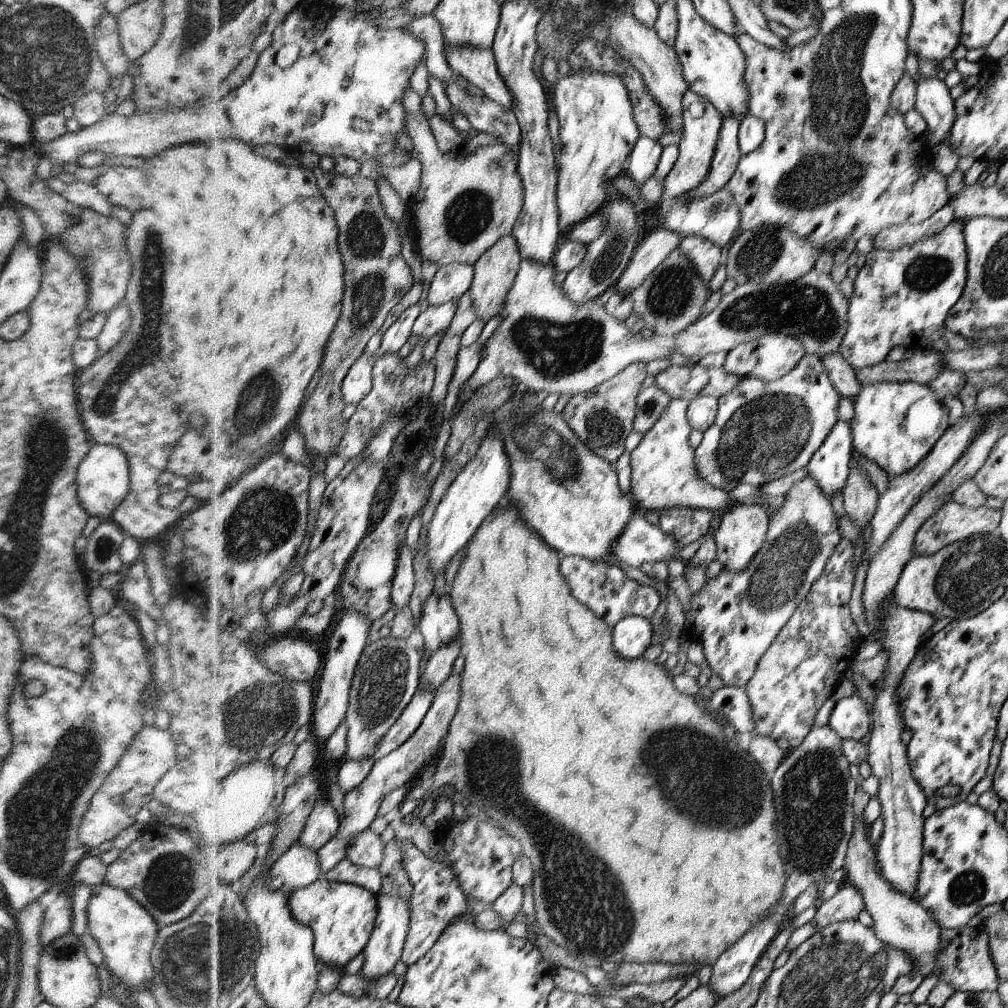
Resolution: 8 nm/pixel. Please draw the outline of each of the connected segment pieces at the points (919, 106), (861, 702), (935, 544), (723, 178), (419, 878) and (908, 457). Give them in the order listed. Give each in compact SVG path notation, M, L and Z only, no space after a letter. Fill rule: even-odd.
M922 74L917 84L915 109L926 121L924 134L930 146L948 144L954 121L957 120L956 102L950 97L950 87L943 80L925 79Z
M858 695L837 700L831 710L828 725L842 739L860 741L869 727L869 710L865 700Z
M948 501L942 508L934 513L924 525L918 529L916 540L913 542L913 552L916 555L933 555L945 546L970 538L974 535L996 533L1001 524L1001 511L993 510L982 505L971 509L964 505Z
M734 117L724 118L710 174L696 189L689 190L683 196L688 199L699 199L714 194L727 186L728 181L736 172L740 157L743 155L740 152L737 139L741 120Z
M412 840L403 842L403 862L413 882L410 890L412 900L413 921L402 962L409 968L422 960L440 940L442 934L460 915L470 913L466 907L465 894L459 887L457 874L453 868L436 859L430 860Z
M915 382L861 384L860 394L852 401L854 402L855 414L854 420L849 425L853 434L853 448L876 466L884 469L890 478L903 475L924 461L948 428L947 408L938 402L936 393L932 392L928 385Z

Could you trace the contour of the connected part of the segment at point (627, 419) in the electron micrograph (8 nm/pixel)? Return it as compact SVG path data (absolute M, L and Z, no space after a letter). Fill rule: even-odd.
M644 362L629 364L616 376L609 378L588 392L572 395L563 409L562 416L576 436L600 458L606 459L615 467L624 453L624 440L632 432L632 422L637 416L637 398L640 384L646 378Z

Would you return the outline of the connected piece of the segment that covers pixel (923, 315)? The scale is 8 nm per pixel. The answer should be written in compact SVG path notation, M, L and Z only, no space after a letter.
M958 219L949 222L940 232L936 234L924 237L909 245L904 245L895 251L889 251L888 249L876 249L874 248L868 255L864 266L858 271L858 274L854 281L854 292L849 298L849 330L845 334L844 341L841 342L840 350L838 352L851 364L854 369L868 368L872 365L877 365L879 362L885 360L888 356L888 352L894 348L894 346L907 345L910 350L922 350L922 349L934 349L942 354L946 351L957 351L970 348L972 343L968 339L965 339L962 335L956 334L949 330L948 316L950 310L956 304L956 301L962 297L966 284L966 247L964 246L964 224Z

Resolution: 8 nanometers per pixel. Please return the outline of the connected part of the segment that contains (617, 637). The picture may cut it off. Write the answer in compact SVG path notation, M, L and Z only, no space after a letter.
M627 616L612 628L612 645L615 652L624 659L642 657L651 645L651 639L650 620L642 617Z

